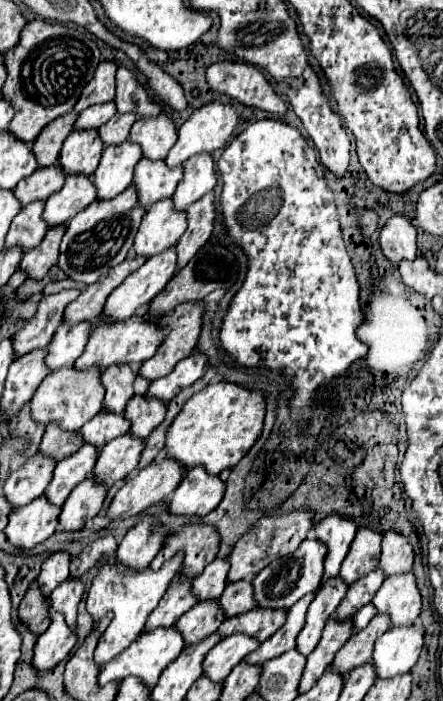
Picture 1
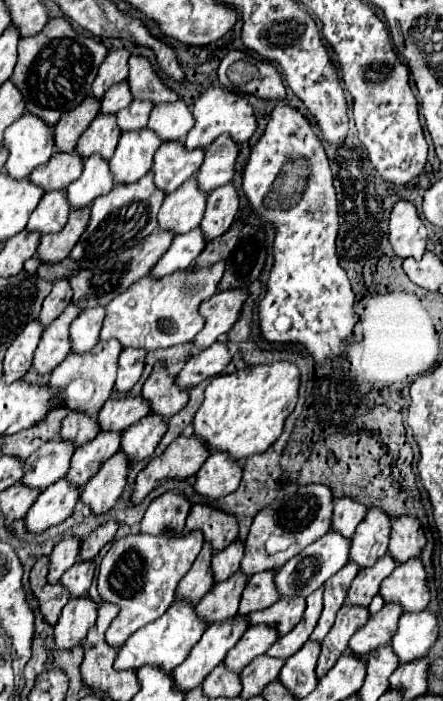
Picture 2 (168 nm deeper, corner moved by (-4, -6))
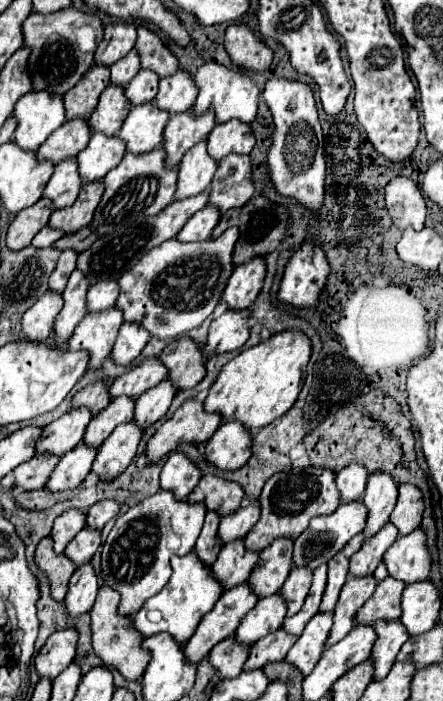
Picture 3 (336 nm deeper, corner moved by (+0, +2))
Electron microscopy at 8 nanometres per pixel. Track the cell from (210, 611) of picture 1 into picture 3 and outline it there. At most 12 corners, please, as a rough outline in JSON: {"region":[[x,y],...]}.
{"region":[[244,540],[220,550],[212,572],[228,590],[246,582],[258,552]]}

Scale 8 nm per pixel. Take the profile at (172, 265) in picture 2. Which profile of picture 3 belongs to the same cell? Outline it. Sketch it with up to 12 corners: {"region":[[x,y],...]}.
{"region":[[216,206],[196,212],[178,232],[180,242],[200,242],[212,236],[220,220]]}

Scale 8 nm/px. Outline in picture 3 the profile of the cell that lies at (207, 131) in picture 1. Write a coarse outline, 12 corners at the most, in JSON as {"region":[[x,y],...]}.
{"region":[[206,62],[196,72],[196,114],[256,118],[260,90],[248,72]]}

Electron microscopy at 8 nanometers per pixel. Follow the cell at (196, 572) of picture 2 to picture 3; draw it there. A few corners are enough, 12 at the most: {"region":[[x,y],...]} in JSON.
{"region":[[206,512],[196,542],[200,560],[212,564],[222,548],[218,512]]}

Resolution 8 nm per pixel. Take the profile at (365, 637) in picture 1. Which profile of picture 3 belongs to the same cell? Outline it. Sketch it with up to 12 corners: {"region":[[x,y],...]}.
{"region":[[386,576],[358,610],[356,624],[400,616],[404,584]]}

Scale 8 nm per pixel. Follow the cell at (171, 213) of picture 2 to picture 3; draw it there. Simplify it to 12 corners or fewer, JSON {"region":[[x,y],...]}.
{"region":[[206,140],[180,162],[174,198],[200,194],[210,186],[216,160]]}

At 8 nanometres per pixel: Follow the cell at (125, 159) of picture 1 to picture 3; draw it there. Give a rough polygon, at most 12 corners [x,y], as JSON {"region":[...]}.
{"region":[[154,102],[132,106],[118,136],[128,152],[162,144],[170,114]]}

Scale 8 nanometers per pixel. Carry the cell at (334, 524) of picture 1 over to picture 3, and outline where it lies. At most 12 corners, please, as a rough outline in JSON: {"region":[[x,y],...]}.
{"region":[[348,464],[336,474],[342,502],[364,496],[368,470]]}

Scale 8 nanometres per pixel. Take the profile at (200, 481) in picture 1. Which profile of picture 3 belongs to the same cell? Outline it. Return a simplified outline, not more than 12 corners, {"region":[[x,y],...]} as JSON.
{"region":[[226,420],[206,444],[206,458],[222,470],[242,468],[252,436]]}

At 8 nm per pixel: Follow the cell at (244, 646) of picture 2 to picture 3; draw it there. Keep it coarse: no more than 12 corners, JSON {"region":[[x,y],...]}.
{"region":[[280,592],[258,600],[240,620],[236,638],[254,644],[286,616]]}

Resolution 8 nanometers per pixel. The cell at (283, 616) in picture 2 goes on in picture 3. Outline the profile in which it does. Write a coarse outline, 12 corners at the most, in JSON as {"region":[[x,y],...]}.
{"region":[[294,566],[280,590],[288,616],[300,612],[312,570]]}

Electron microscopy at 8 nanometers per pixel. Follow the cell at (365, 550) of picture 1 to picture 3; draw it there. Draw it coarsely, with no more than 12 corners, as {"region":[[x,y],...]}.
{"region":[[390,472],[368,476],[364,536],[374,536],[390,518],[398,484]]}

